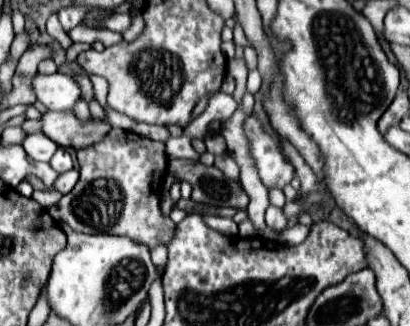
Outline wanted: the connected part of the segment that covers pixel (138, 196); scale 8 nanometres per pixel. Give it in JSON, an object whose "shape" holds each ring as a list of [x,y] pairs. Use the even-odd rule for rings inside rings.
{"shape":[[[111,129],[99,143],[93,143],[85,149],[77,149],[77,161],[81,171],[77,185],[73,187],[71,193],[63,195],[55,205],[47,209],[47,213],[55,221],[65,221],[73,231],[79,231],[79,233],[109,233],[109,235],[129,237],[139,245],[149,245],[149,249],[155,249],[157,245],[167,247],[169,241],[173,241],[175,223],[161,217],[161,211],[159,211],[159,189],[167,167],[163,141],[153,141],[123,129]]]}

